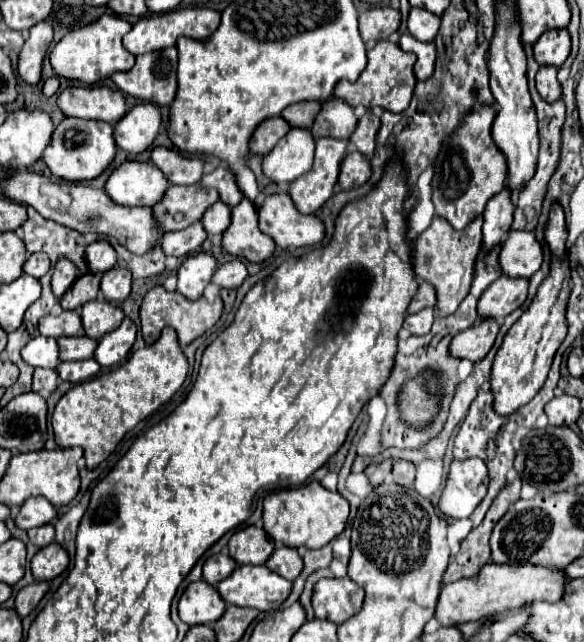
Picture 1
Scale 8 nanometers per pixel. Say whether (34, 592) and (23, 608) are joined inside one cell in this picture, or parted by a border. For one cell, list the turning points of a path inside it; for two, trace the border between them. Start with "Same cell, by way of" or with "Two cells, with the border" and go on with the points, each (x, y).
Same cell, by way of (26, 599)

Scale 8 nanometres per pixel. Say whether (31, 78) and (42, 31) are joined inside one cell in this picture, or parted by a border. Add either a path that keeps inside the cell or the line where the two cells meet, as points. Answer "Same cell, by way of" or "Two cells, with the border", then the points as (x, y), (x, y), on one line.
Same cell, by way of (36, 54)

